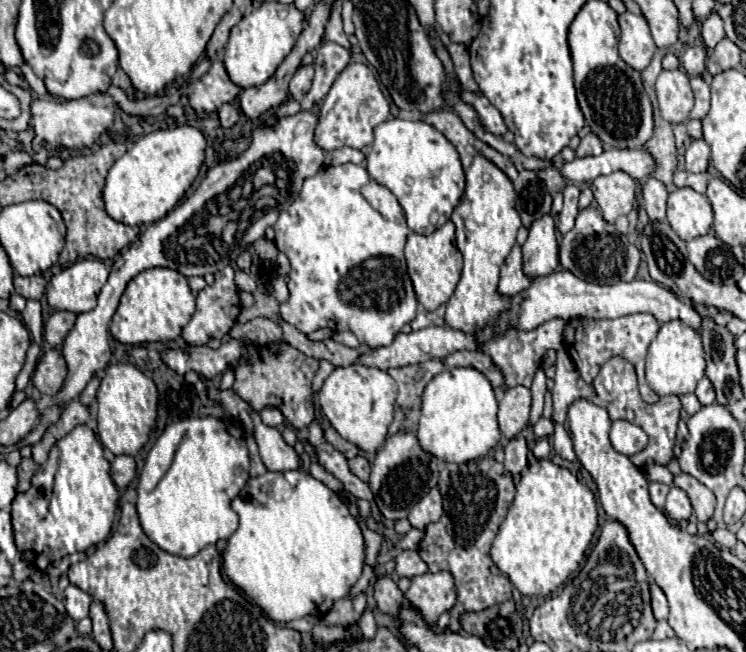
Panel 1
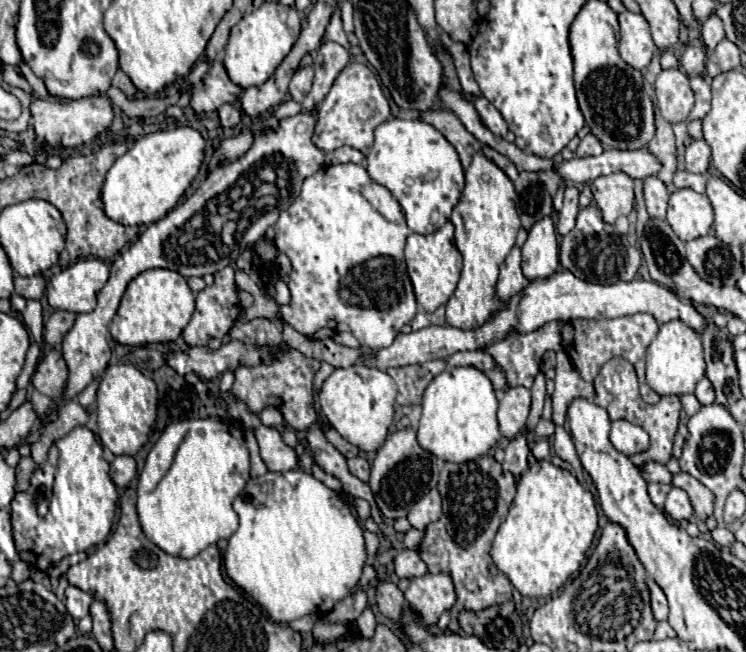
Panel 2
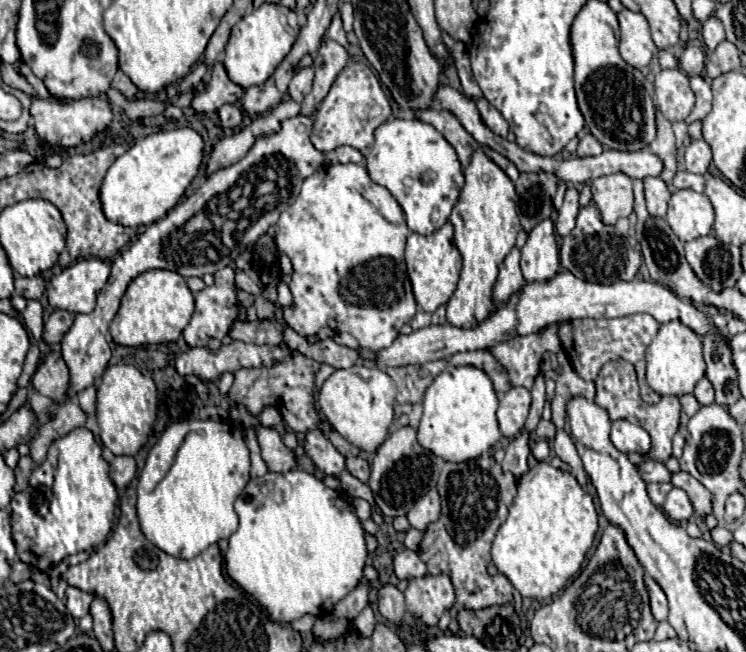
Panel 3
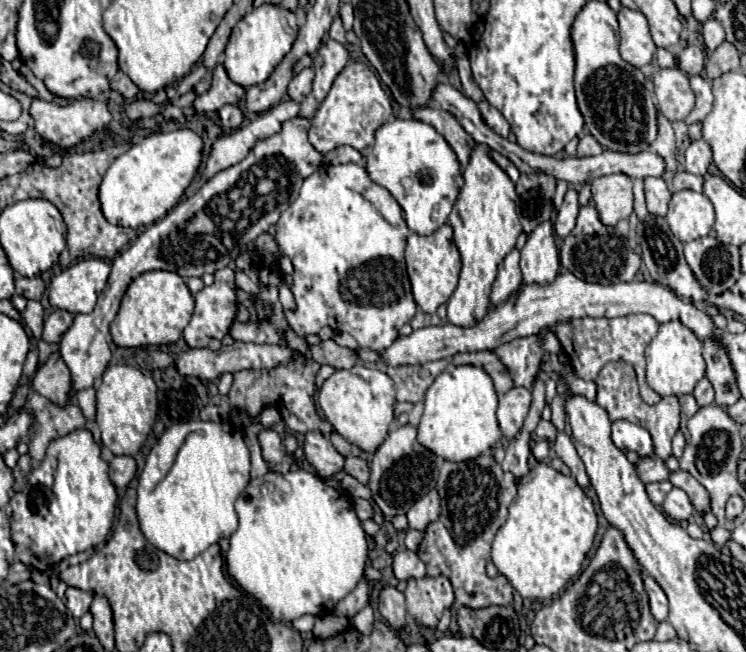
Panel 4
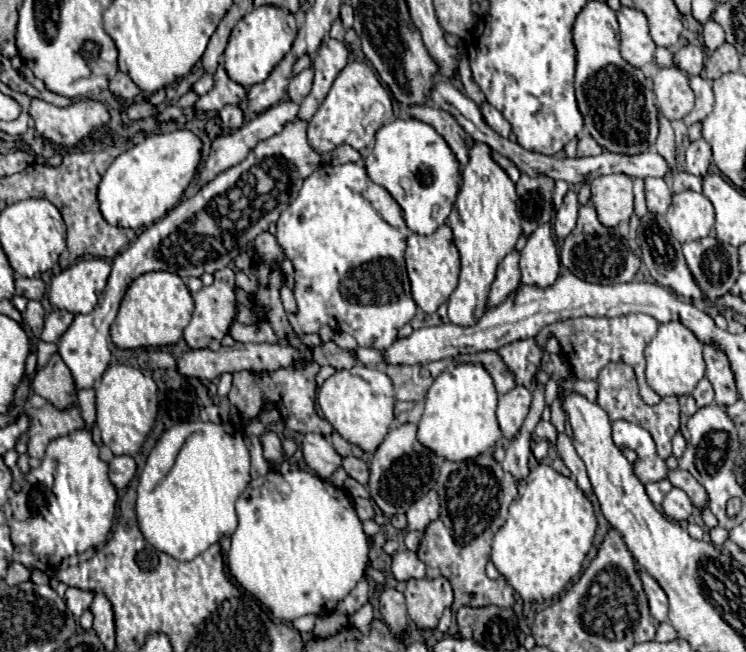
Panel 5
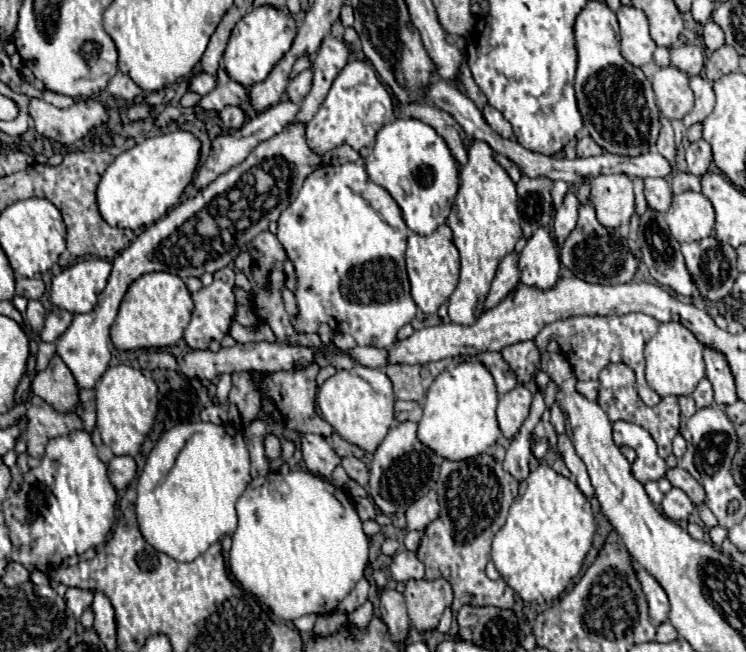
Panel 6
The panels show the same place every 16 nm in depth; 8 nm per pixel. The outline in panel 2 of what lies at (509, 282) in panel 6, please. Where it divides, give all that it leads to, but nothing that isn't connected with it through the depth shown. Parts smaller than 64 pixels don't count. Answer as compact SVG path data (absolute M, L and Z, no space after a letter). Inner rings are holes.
M514 246L512 252L508 254L508 258L504 260L502 268L500 268L500 278L498 278L498 286L496 286L496 294L504 300L522 292L530 284L530 280L522 274L520 262L522 262L520 248Z

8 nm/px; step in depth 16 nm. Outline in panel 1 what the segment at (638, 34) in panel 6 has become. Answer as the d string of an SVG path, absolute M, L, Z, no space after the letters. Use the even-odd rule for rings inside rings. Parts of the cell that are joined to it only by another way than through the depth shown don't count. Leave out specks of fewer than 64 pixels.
M632 12L618 14L618 22L620 22L618 42L620 58L634 70L642 72L652 62L652 56L658 50L650 36L648 22L644 20L644 16L636 16Z

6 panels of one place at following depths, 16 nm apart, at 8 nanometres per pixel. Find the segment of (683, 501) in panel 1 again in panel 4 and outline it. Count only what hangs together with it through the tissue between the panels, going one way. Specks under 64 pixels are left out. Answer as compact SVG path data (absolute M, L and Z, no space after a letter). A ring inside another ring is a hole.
M672 488L662 504L662 510L672 518L672 520L688 520L694 514L694 506L688 498L688 494L680 488Z

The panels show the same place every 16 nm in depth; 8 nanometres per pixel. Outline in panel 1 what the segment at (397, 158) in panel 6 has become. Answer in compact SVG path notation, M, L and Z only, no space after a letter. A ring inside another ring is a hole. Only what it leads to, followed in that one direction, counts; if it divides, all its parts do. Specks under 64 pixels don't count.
M388 118L374 128L374 144L366 158L366 170L378 184L390 188L406 214L408 228L418 234L432 234L448 222L466 186L454 144L426 122L402 118Z

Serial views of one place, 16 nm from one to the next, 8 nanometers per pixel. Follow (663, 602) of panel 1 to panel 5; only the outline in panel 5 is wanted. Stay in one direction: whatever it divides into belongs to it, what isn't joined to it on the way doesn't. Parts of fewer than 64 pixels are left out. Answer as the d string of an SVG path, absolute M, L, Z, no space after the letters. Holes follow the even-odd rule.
M648 580L646 582L646 594L648 594L648 602L650 602L650 612L658 622L664 622L668 618L668 598L664 594L664 590L660 588L658 582Z

